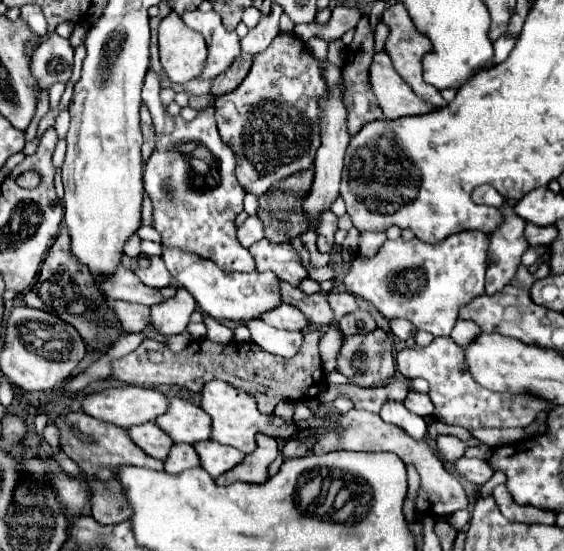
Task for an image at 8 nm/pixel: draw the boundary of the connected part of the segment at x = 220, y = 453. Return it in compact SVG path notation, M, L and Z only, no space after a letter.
M213 440L197 442L193 448L201 458L201 466L211 474L211 478L221 476L223 472L231 470L235 464L239 464L245 458L243 452L239 452L239 450L231 448L231 446L217 444Z

